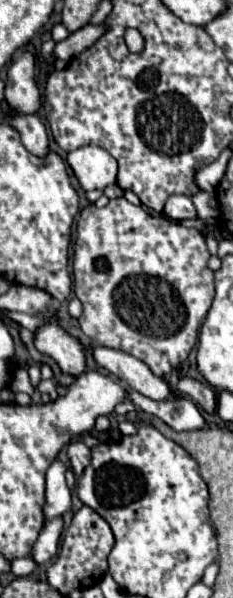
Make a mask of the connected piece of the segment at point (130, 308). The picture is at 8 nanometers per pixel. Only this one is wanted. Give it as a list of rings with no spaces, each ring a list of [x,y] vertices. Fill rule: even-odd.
[[[125,198],[109,200],[105,208],[89,204],[81,210],[77,222],[73,258],[75,296],[83,302],[83,314],[79,318],[83,334],[97,346],[123,350],[135,356],[147,364],[155,376],[163,376],[179,368],[195,346],[201,322],[215,298],[213,270],[207,266],[209,256],[205,236],[195,228],[169,222],[165,216],[155,216],[135,204],[129,204]]]

